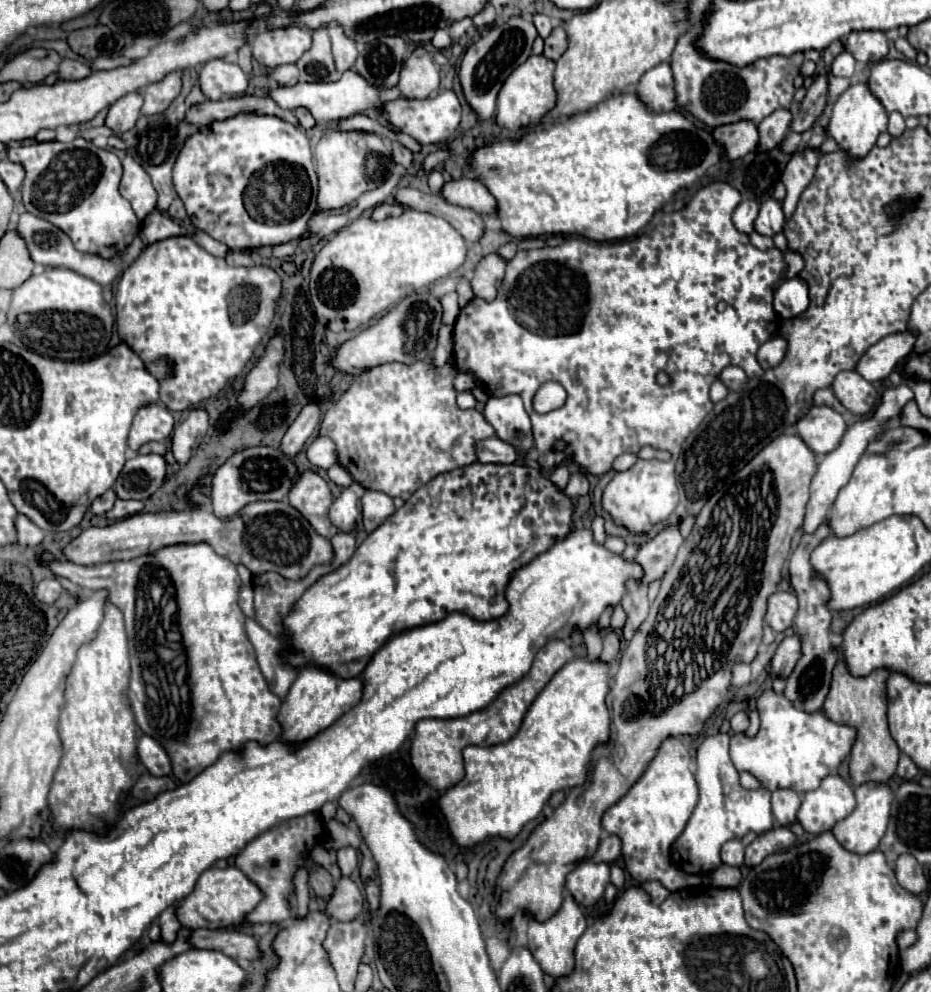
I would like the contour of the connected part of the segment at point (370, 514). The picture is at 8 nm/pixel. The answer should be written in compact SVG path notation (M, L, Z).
M367 490L363 500L363 526L365 530L371 534L377 526L381 526L393 512L395 512L395 506L393 506L393 500L383 494L383 492L373 492L373 490Z

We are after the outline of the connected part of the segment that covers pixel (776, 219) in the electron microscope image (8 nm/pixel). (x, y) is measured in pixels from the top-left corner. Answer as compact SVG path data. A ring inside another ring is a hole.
M775 198L765 200L759 208L759 216L755 220L755 230L763 236L775 236L783 230L783 224L785 224L783 204Z

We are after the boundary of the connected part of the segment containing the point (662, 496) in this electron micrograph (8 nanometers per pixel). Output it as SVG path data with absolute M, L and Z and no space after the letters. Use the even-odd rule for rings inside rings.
M713 182L705 188L701 188L693 200L679 212L657 212L651 220L651 230L647 234L641 234L637 238L629 238L629 240L617 240L617 242L591 242L585 238L567 238L563 244L555 246L555 248L537 248L537 250L519 250L515 254L513 260L507 262L507 272L503 278L503 284L499 288L499 294L493 302L485 302L479 298L473 298L461 312L459 318L455 322L453 328L453 358L457 368L465 368L465 370L473 370L479 380L483 382L483 388L491 394L491 396L507 396L507 394L519 394L523 398L525 410L531 416L531 422L535 426L535 448L539 448L539 456L537 462L543 468L553 468L565 462L565 458L569 458L573 454L573 460L587 472L587 474L595 474L601 476L611 468L611 462L623 454L623 452L633 452L637 454L643 446L655 446L659 450L667 450L671 452L671 460L669 462L659 462L659 460L637 460L631 470L625 470L621 474L617 474L605 494L603 494L603 510L627 510L627 530L635 532L635 534L647 534L653 526L665 522L675 506L679 504L679 492L677 492L677 480L675 480L675 462L681 450L681 444L687 440L687 436L691 432L695 432L695 428L701 424L701 420L713 410L713 402L709 398L709 388L713 384L713 380L721 374L721 370L729 364L735 364L739 368L743 368L747 372L749 378L761 376L763 368L759 366L755 354L759 350L759 346L767 340L771 340L775 336L777 324L781 324L781 316L777 316L777 312L773 310L773 286L777 282L781 282L785 278L787 272L787 264L783 260L783 252L779 248L769 248L769 250L759 250L749 242L749 236L739 232L733 222L731 222L731 214L737 208L737 204L741 202L741 196L735 188L731 188L725 182ZM665 372L669 376L669 384L661 386L657 384L657 374ZM543 382L559 382L565 390L567 390L567 408L557 408L551 410L547 414L537 414L533 410L533 396L537 394L539 386ZM555 440L563 440L567 443L567 448L563 450L563 456L559 456L559 452L547 452L547 448L551 448L551 444Z

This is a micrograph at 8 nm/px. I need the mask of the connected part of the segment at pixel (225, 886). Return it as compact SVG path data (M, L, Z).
M209 868L203 872L199 878L199 884L195 886L195 892L187 896L177 908L177 916L183 926L197 930L197 928L233 928L233 926L243 926L247 920L245 916L255 910L255 906L263 900L263 892L259 890L257 884L253 884L239 868Z

